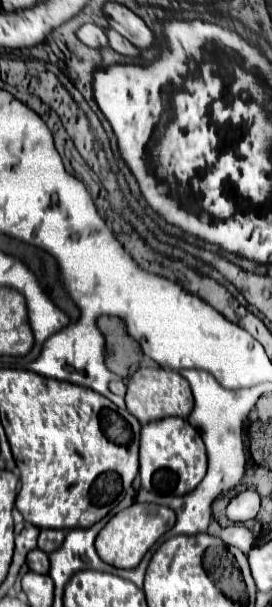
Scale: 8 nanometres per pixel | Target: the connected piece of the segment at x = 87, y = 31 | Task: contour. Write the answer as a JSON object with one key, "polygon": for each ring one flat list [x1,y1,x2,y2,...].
{"polygon":[[94,23,82,25,76,35,78,35,78,39,80,39,82,43,86,43,88,47,98,47,98,49,100,49,100,47,108,47,108,37,106,37,104,29,98,27,98,25,94,25]]}

